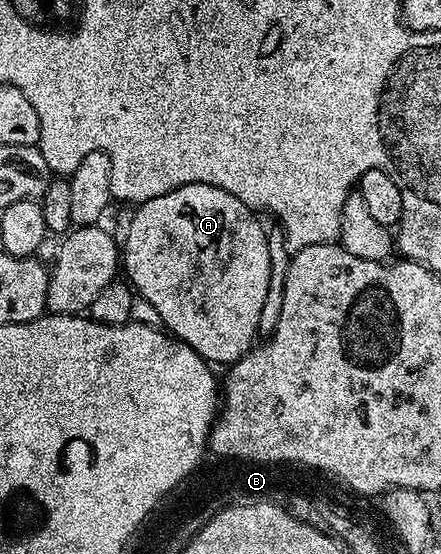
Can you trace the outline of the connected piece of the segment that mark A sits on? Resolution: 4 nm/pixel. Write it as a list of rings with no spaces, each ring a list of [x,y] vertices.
[[[201,182],[178,186],[162,196],[154,196],[139,203],[135,210],[124,242],[122,238],[122,270],[128,273],[126,278],[133,291],[150,300],[167,333],[194,348],[205,362],[237,362],[257,341],[262,304],[270,285],[266,226],[256,219],[259,217],[252,207],[242,204],[242,200],[222,188]]]

